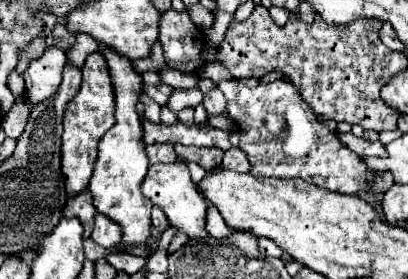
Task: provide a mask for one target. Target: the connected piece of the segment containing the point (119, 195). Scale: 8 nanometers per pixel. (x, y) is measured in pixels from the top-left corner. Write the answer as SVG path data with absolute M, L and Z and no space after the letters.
M100 45L100 53L106 57L110 77L114 83L114 97L116 97L116 123L110 131L104 133L98 145L98 159L94 165L94 173L90 179L90 193L94 197L94 205L100 213L110 217L112 221L122 225L122 243L134 245L134 243L146 243L152 237L150 229L150 209L152 201L146 199L140 193L140 183L144 181L144 175L148 171L148 157L146 157L146 143L142 139L142 119L136 111L136 105L140 101L140 93L144 87L142 75L132 67L132 61L124 55L118 55L114 49Z

